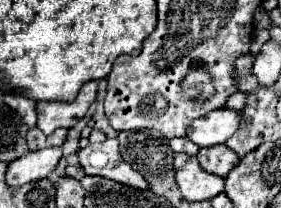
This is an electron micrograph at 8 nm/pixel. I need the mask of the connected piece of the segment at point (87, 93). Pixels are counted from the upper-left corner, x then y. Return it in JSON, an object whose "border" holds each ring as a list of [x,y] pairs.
{"border":[[[86,82],[74,102],[38,102],[38,128],[52,134],[56,128],[72,128],[82,120],[96,98],[96,82]]]}

